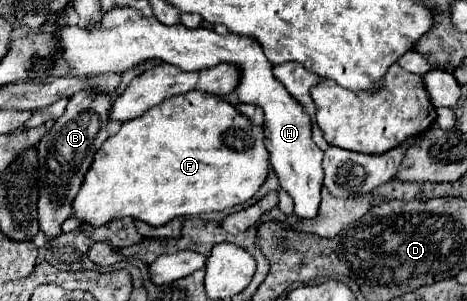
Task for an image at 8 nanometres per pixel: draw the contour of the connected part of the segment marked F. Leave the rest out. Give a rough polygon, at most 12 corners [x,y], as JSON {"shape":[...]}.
{"shape":[[201,91],[103,143],[81,225],[159,227],[245,203],[263,127]]}

